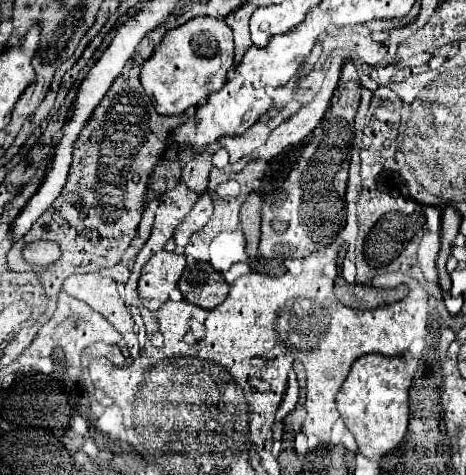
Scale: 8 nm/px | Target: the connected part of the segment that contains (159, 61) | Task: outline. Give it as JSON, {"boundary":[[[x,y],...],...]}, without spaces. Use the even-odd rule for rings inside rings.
{"boundary":[[[195,17],[189,23],[171,29],[163,45],[141,67],[141,85],[159,115],[181,115],[191,107],[203,105],[211,93],[227,83],[227,71],[233,67],[233,35],[225,21]]]}

